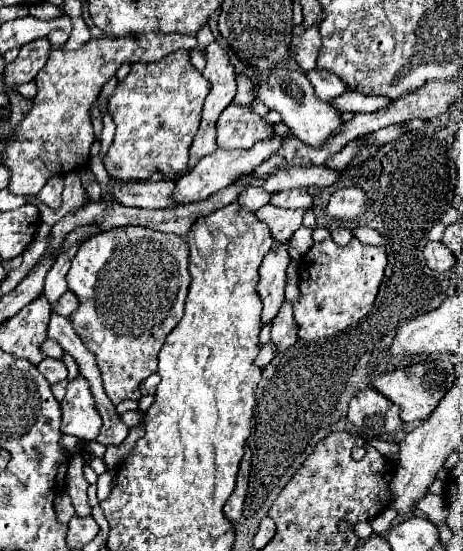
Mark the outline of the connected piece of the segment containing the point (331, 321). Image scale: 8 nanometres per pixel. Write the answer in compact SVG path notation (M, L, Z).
M353 238L347 246L337 246L333 240L313 244L301 260L301 298L293 304L299 338L317 340L333 336L367 316L377 298L385 266L387 252L383 250L383 246L367 246L357 238Z

